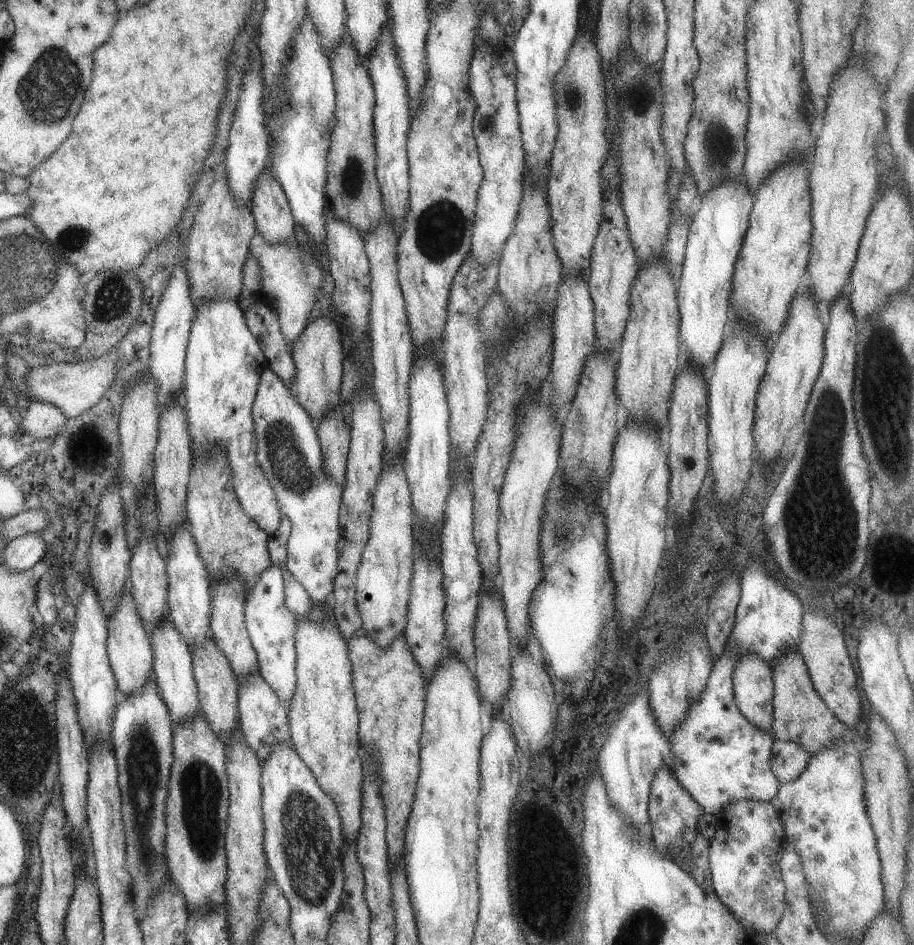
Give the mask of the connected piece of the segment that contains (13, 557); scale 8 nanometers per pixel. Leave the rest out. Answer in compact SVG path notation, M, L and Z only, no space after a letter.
M27 533L10 540L2 550L2 564L15 572L30 569L48 555L41 533Z

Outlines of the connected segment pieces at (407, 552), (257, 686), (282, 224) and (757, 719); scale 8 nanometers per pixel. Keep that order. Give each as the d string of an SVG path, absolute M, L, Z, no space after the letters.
M404 451L388 469L380 471L373 491L369 536L360 556L355 575L356 607L365 634L380 649L390 642L406 625L407 601L412 577L412 506L407 479L402 467Z
M254 673L248 675L243 681L238 682L238 695L236 707L238 710L238 728L243 733L244 741L256 754L259 762L263 761L271 752L274 745L289 742L288 737L288 712L281 704L279 697L271 690L271 687Z
M269 170L261 171L254 182L249 209L256 231L269 244L278 245L290 237L297 238L298 229L286 196Z
M742 655L734 664L731 680L737 710L753 727L771 736L774 684L768 664L759 656Z

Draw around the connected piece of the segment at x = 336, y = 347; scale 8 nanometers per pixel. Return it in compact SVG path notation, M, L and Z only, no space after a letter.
M317 318L304 326L296 336L289 348L293 362L294 375L292 381L285 386L291 396L303 407L308 417L315 426L334 407L341 405L339 402L339 384L343 352L341 350L341 336L337 325L327 318Z

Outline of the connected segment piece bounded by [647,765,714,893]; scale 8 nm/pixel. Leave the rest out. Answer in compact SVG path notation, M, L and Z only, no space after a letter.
M667 765L660 766L651 777L648 792L648 826L647 832L658 853L672 860L682 868L707 893L713 893L708 852L710 841L698 831L699 817L704 810L691 798L691 795L679 784Z

